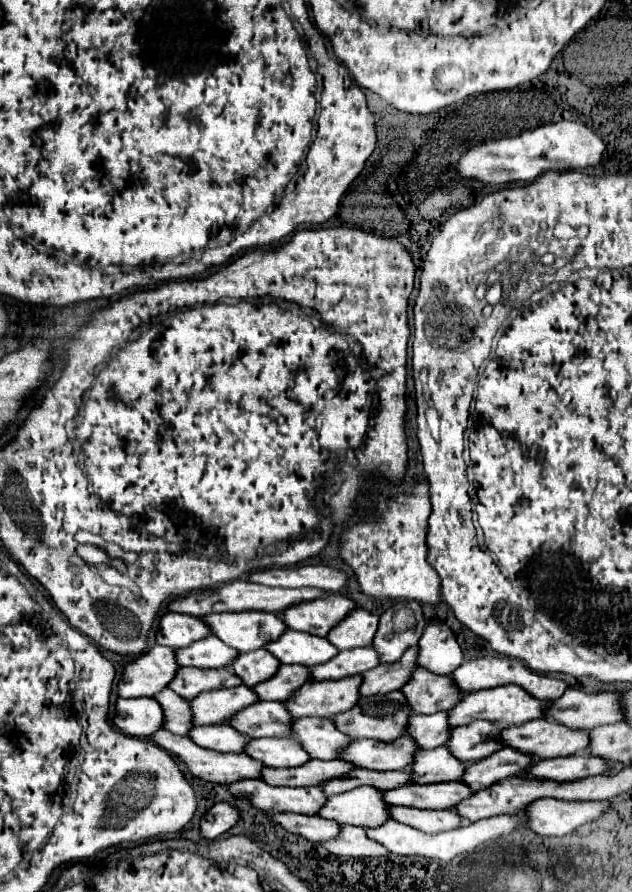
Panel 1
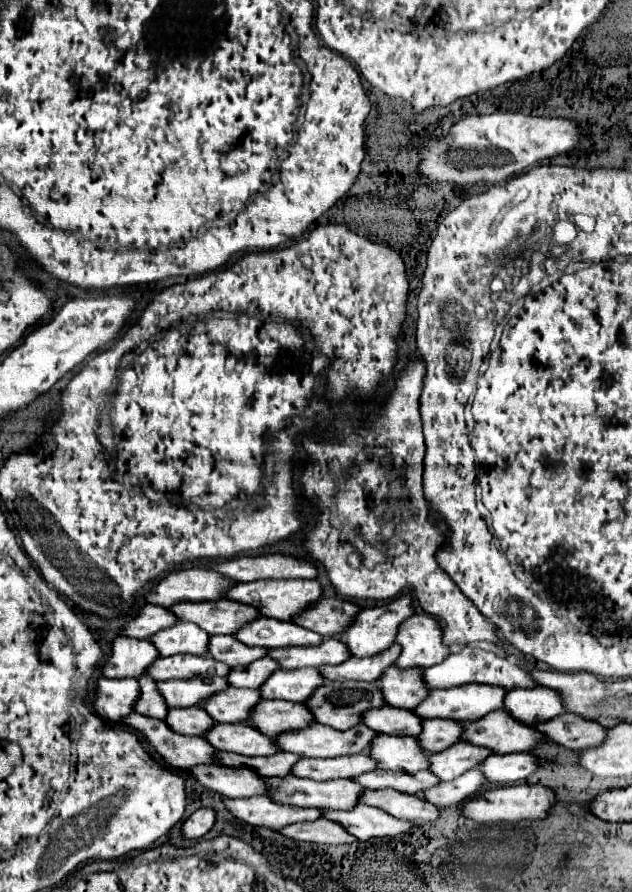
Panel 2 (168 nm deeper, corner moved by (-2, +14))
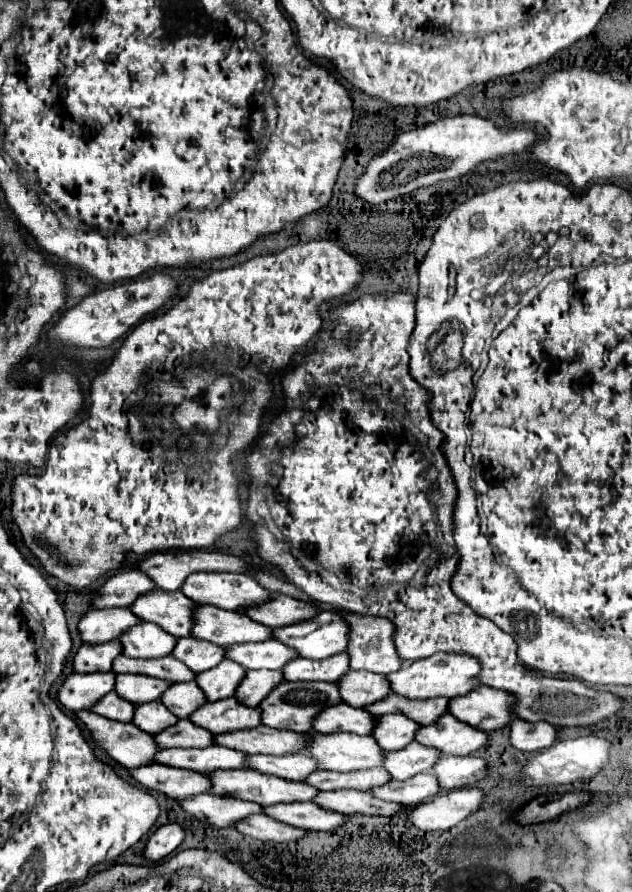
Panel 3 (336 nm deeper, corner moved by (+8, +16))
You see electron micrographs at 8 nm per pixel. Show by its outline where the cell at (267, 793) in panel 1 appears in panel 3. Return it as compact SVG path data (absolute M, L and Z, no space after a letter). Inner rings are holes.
M150 764L130 772L144 788L164 792L170 798L190 798L210 792L210 780L206 780L206 774L200 772L190 772L166 764Z

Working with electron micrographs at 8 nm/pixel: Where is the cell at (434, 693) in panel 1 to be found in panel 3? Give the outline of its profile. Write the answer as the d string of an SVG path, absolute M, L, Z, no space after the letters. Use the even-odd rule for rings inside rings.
M350 670L338 682L342 700L354 708L366 708L386 696L390 696L390 688L386 688L386 676L378 676L374 672Z

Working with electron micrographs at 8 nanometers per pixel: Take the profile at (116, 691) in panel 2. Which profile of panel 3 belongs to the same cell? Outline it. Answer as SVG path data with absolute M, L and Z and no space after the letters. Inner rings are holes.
M98 672L98 674L70 674L62 688L58 690L58 698L64 708L78 712L90 710L102 696L114 690L116 672Z

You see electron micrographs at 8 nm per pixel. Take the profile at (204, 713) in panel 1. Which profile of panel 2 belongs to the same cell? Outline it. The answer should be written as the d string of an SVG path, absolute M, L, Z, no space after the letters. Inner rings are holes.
M190 678L190 680L164 680L156 682L160 696L170 708L190 708L204 698L226 690L226 678Z

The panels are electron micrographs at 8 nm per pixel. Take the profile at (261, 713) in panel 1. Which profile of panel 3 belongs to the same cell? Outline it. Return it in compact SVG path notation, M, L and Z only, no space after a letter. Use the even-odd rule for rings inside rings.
M182 682L182 684L172 684L160 698L160 702L166 708L170 708L170 712L176 714L178 718L190 718L208 700L202 688L198 688L198 684Z

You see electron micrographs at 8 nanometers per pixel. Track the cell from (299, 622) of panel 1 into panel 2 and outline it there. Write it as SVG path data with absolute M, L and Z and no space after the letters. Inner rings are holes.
M256 580L256 582L240 582L228 588L224 598L254 606L262 616L276 620L290 620L292 614L298 614L310 602L322 596L322 588L316 580Z

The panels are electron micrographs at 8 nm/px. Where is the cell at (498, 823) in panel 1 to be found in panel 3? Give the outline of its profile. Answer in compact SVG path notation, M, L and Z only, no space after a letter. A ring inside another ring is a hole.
M292 802L292 804L274 804L266 808L266 814L296 826L296 828L306 828L306 830L322 830L322 832L332 832L342 828L350 816L342 816L338 812L330 812L328 808L318 808L314 802Z

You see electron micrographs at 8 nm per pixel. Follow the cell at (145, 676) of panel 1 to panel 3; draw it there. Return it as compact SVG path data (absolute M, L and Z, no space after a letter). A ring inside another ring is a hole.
M102 642L102 644L84 644L74 656L74 672L110 672L116 656L122 654L122 644Z

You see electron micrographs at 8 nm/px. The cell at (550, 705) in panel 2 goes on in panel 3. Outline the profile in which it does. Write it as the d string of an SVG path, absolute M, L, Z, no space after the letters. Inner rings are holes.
M484 686L472 690L466 696L452 698L450 714L486 732L500 730L508 726L510 720L514 720L514 712L510 712L510 694Z

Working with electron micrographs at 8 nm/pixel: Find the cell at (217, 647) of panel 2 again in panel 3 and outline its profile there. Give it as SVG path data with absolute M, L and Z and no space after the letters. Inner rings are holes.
M188 636L178 640L172 656L198 674L202 670L220 664L220 660L224 660L222 652L226 652L226 648L218 648L216 644L206 644L206 640L192 640L192 636Z

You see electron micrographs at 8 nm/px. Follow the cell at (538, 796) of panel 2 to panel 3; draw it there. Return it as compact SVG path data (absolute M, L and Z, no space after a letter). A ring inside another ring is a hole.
M458 788L440 792L432 800L422 802L412 812L408 812L408 818L416 828L424 832L448 830L480 810L484 800L486 794L482 788Z

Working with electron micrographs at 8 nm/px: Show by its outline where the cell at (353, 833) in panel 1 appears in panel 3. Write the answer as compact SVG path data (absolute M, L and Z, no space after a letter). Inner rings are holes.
M256 814L246 820L240 820L234 828L244 836L252 836L264 842L296 842L308 834L306 830L278 824L278 820L270 820L270 816L266 814Z

